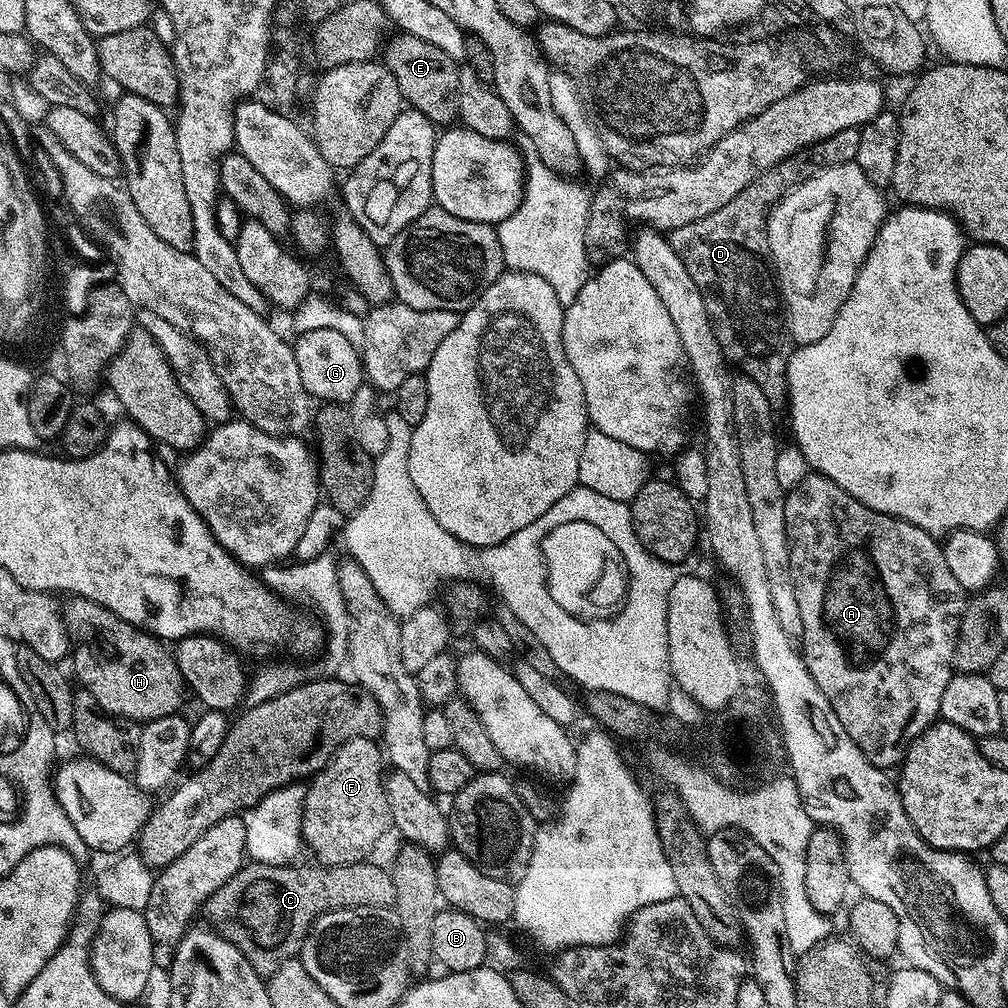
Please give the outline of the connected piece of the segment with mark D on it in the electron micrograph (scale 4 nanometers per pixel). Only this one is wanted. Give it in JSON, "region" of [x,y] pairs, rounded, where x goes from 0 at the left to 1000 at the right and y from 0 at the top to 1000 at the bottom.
{"region":[[[852,127],[831,129],[831,133],[813,139],[806,146],[784,153],[772,161],[772,165],[764,165],[760,173],[744,181],[744,185],[720,200],[716,208],[708,208],[708,212],[700,212],[700,216],[666,227],[669,252],[677,256],[681,268],[685,268],[685,276],[688,276],[692,288],[696,288],[714,346],[723,358],[731,357],[733,368],[748,375],[764,395],[779,392],[782,355],[788,345],[776,316],[776,299],[768,270],[760,257],[760,211],[797,179],[811,175],[818,167],[844,164],[851,153],[852,136]]]}

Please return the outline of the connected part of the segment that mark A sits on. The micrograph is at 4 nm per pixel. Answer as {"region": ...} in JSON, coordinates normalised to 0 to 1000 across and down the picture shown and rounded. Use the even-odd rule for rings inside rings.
{"region":[[[806,468],[800,474],[796,474],[792,482],[781,485],[778,505],[780,506],[780,534],[784,542],[784,573],[788,577],[788,593],[792,596],[792,605],[796,609],[796,621],[798,622],[796,650],[800,661],[808,677],[812,677],[812,685],[819,688],[827,708],[831,708],[831,716],[835,716],[839,728],[847,732],[851,744],[855,744],[855,748],[859,748],[859,752],[867,760],[878,764],[885,764],[885,761],[888,763],[901,747],[902,740],[924,718],[928,718],[932,711],[938,677],[942,677],[942,673],[946,670],[946,656],[950,651],[952,617],[958,606],[958,585],[950,577],[950,573],[942,569],[942,562],[938,562],[936,543],[926,529],[915,526],[898,516],[887,514],[883,510],[863,506],[863,502],[839,490],[835,482],[823,478],[823,474],[819,474],[814,468]]]}

